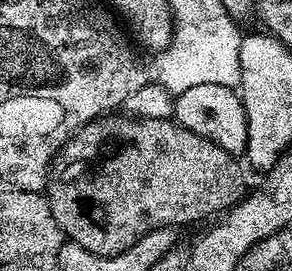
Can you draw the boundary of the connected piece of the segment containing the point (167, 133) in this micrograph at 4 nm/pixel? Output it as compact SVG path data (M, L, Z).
M109 113L84 123L62 145L50 165L45 196L68 242L77 243L96 255L118 255L155 229L182 229L208 215L220 216L228 211L243 195L237 162L219 145L199 137L199 133L178 127L172 118L134 121L121 113Z

